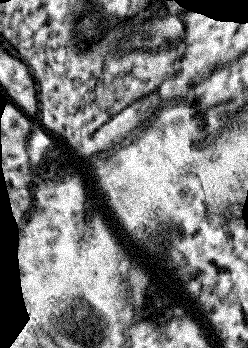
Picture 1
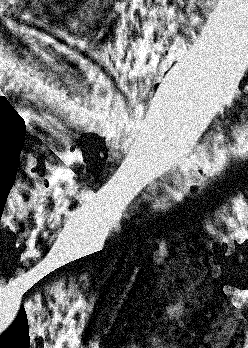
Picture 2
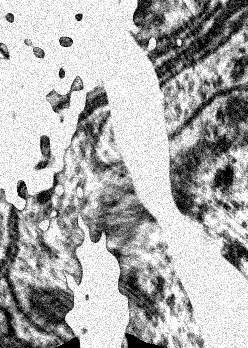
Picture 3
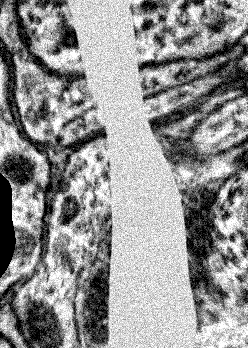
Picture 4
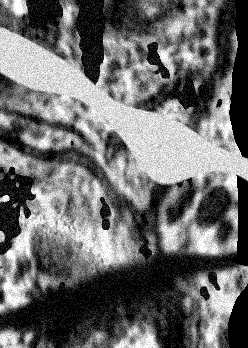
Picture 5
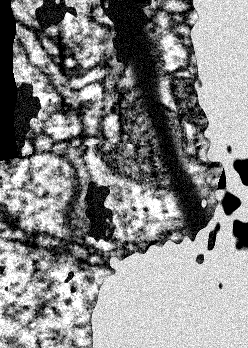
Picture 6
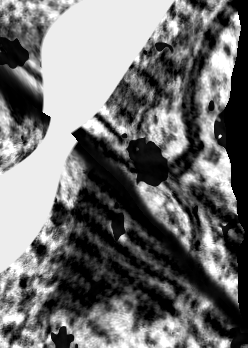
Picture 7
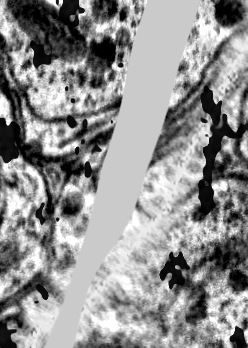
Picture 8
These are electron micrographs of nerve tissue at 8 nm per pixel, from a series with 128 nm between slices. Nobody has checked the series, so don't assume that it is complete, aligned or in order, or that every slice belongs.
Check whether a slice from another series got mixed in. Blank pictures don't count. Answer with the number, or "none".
6

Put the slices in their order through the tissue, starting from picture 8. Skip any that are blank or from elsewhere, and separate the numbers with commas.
8, 3, 4, 1, 7, 2, 5

